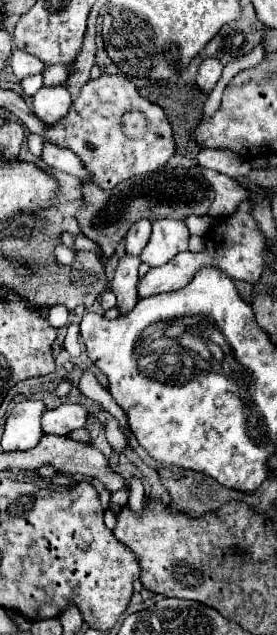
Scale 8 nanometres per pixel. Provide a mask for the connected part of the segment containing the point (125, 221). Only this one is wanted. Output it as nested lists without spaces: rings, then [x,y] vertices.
[[[191,166],[185,168],[157,168],[155,172],[137,176],[127,180],[125,184],[119,184],[111,192],[103,192],[93,182],[85,182],[81,186],[83,192],[83,206],[77,210],[75,220],[81,226],[81,232],[93,240],[105,258],[111,258],[115,254],[115,248],[119,240],[129,232],[129,228],[137,220],[161,220],[161,218],[185,218],[185,216],[205,216],[209,212],[209,206],[213,202],[213,188],[199,180],[199,168]]]

